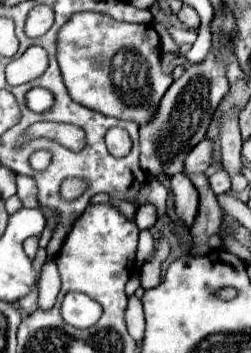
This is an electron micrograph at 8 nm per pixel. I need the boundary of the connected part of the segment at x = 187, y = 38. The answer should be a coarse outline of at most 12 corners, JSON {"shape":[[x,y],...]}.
{"shape":[[165,25],[177,47],[193,45],[197,31]]}

